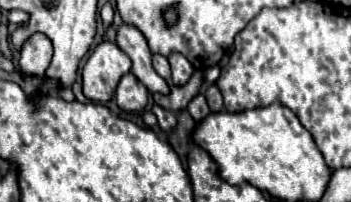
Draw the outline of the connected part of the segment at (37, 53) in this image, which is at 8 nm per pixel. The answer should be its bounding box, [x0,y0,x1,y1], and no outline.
[20,31,52,75]

